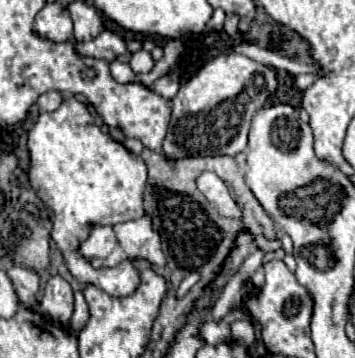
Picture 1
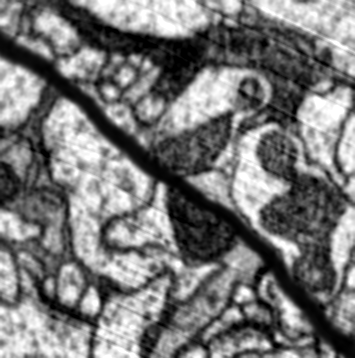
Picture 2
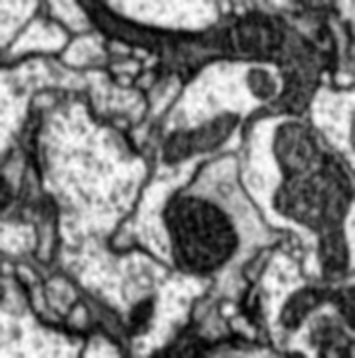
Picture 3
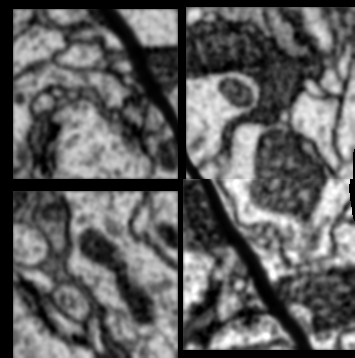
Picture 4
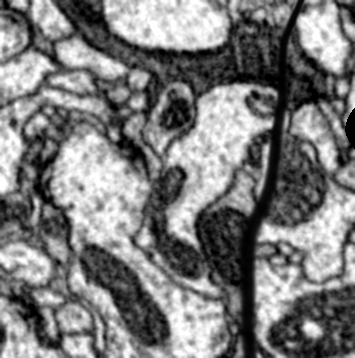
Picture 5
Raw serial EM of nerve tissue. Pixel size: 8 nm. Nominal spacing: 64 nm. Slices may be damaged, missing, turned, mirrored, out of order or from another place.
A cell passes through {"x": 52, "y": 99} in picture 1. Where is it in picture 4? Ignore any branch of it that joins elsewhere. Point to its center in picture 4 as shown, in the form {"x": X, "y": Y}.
{"x": 44, "y": 103}

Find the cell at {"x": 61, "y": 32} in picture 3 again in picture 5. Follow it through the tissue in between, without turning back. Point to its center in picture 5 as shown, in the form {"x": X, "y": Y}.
{"x": 22, "y": 76}

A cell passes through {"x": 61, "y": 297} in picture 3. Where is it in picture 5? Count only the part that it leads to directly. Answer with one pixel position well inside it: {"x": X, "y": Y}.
{"x": 72, "y": 318}

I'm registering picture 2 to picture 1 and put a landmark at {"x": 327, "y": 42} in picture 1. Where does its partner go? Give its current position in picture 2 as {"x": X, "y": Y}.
{"x": 321, "y": 49}

